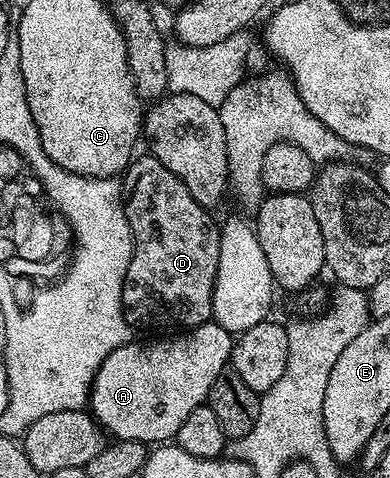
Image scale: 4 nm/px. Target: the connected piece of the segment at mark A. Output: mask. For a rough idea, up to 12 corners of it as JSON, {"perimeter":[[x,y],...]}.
{"perimeter":[[217,321],[110,351],[90,412],[115,440],[171,442],[234,337]]}

